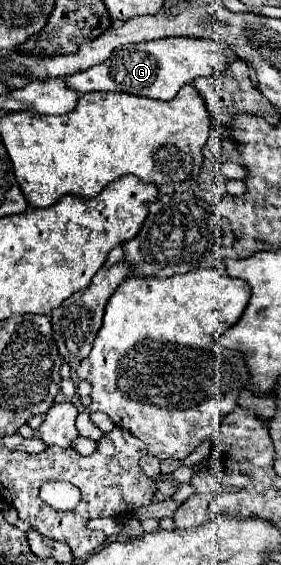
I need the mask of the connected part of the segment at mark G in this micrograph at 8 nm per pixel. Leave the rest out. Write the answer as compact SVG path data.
M169 37L157 41L143 41L135 45L127 45L111 55L103 65L95 65L87 71L75 73L65 79L75 91L91 93L131 93L151 99L169 101L177 95L177 91L191 83L197 77L211 77L211 73L225 73L229 67L223 49L207 39L191 39L191 37Z

